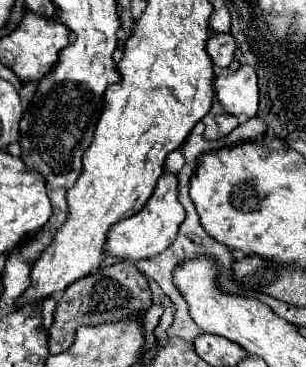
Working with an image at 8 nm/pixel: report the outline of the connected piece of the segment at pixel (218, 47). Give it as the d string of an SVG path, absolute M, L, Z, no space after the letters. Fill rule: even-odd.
M215 32L209 38L209 54L215 60L215 66L227 68L233 62L237 44L229 32Z

